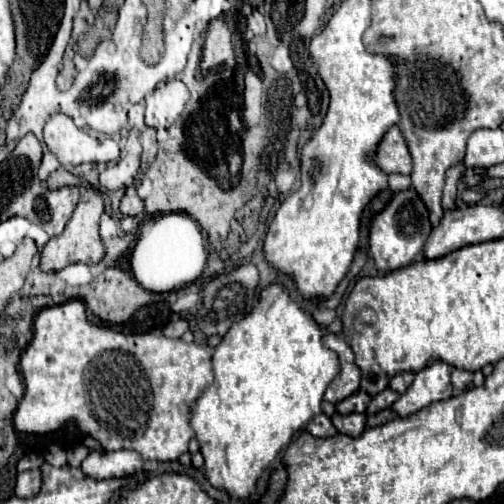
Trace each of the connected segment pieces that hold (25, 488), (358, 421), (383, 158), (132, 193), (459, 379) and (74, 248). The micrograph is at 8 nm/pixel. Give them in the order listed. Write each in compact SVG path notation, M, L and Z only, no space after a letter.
M26 470L26 472L18 474L14 494L18 498L32 498L32 496L36 496L40 492L40 486L42 486L40 470Z
M334 414L332 422L340 434L348 434L352 438L358 438L366 428L366 414L346 414L346 416Z
M392 126L382 138L378 150L374 152L374 162L386 174L392 174L392 172L410 174L412 172L412 158L410 158L406 140L402 136L402 130L398 126Z
M130 186L130 188L126 190L126 194L124 194L122 202L120 202L120 210L122 210L122 214L126 214L126 216L136 216L136 214L140 214L140 212L144 210L144 202L142 202L142 198L136 194L136 188L134 188L134 186Z
M452 368L452 386L456 392L464 392L472 384L472 374L466 370Z
M92 188L82 190L82 198L70 218L70 222L66 224L64 232L60 236L54 236L48 240L48 244L42 248L42 258L40 258L40 270L44 272L58 272L68 264L74 262L84 262L84 264L98 264L104 258L104 244L100 240L98 234L98 224L100 224L100 216L104 212L104 202L100 198L98 192L94 192Z

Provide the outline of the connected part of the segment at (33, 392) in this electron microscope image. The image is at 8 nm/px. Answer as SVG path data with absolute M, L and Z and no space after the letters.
M68 300L42 308L36 314L34 338L20 360L24 396L14 414L14 428L18 432L46 434L74 420L82 432L96 438L108 452L136 450L144 460L178 460L180 454L188 452L188 442L194 436L190 428L194 402L202 388L214 380L208 346L166 338L161 330L124 334L108 326L90 324L86 318L86 304L82 300Z

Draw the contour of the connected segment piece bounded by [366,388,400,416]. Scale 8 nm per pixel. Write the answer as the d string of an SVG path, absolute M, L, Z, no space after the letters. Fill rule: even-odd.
M386 388L384 392L380 392L380 394L376 394L372 400L370 400L370 404L368 404L368 408L366 408L366 414L376 414L376 412L380 412L380 410L384 410L384 408L390 408L396 400L398 400L398 392L392 392L390 388Z

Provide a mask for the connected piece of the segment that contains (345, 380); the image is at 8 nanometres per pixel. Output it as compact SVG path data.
M328 334L324 338L324 344L328 348L332 348L334 352L338 352L340 356L340 374L330 382L324 398L332 404L348 398L350 394L358 392L358 384L360 384L360 368L354 362L354 352L352 348L344 342L344 338Z

